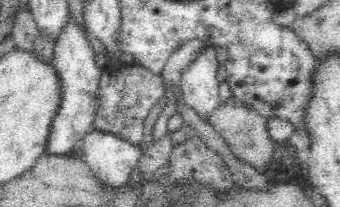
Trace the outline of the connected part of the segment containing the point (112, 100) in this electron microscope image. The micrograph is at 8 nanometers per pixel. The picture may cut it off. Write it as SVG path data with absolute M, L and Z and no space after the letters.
M132 64L130 68L105 68L101 71L99 91L97 92L97 113L94 119L96 130L109 132L139 145L142 140L143 124L150 108L165 94L163 78L147 68Z

